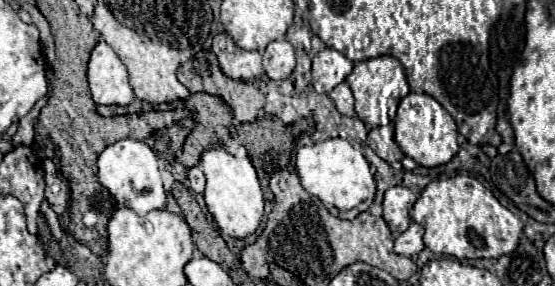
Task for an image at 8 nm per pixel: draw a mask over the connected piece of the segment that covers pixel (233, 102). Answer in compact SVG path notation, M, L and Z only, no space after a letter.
M215 61L211 63L209 71L211 71L211 79L215 81L217 95L233 109L235 119L241 123L255 121L265 105L265 95L259 91L259 87L225 77Z

